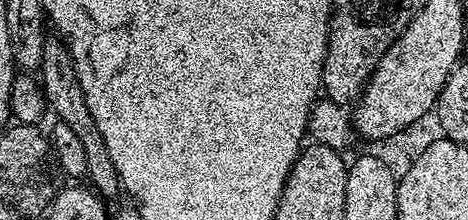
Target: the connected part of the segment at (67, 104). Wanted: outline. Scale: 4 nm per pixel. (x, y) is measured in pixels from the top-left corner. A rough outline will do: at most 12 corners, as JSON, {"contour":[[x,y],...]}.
{"contour":[[47,35],[41,86],[50,114],[85,148],[100,199],[121,195],[109,149],[85,105],[73,57]]}

